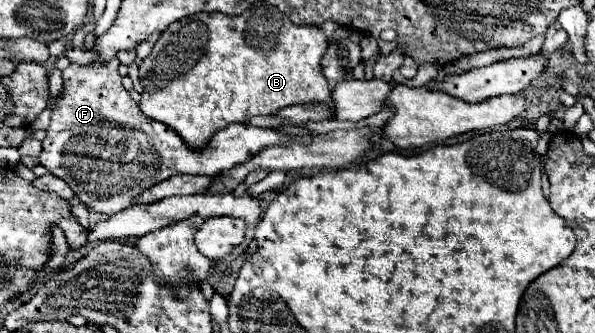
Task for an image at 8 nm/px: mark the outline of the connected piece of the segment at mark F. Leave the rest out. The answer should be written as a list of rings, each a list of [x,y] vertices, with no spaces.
[[[114,58],[106,66],[100,66],[100,68],[71,64],[62,71],[64,96],[58,103],[58,108],[52,112],[52,120],[46,130],[46,138],[42,142],[42,154],[40,154],[40,164],[46,166],[50,174],[66,180],[68,186],[80,198],[80,202],[86,204],[88,208],[94,208],[96,212],[112,216],[132,206],[134,198],[140,192],[154,186],[156,182],[162,182],[174,176],[176,172],[216,176],[220,174],[220,170],[228,170],[240,162],[246,162],[264,146],[284,144],[290,140],[290,136],[282,136],[270,128],[232,124],[232,126],[226,126],[224,130],[218,130],[212,136],[212,142],[204,146],[204,150],[198,150],[198,152],[188,150],[188,146],[184,146],[184,140],[170,126],[164,126],[142,114],[138,102],[134,102],[130,94],[124,90],[122,78],[118,74],[118,66],[120,62],[118,58]]]

